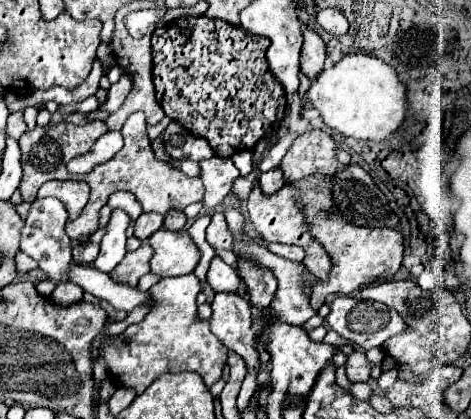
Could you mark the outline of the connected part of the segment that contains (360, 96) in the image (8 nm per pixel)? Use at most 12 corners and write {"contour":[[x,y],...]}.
{"contour":[[345,55],[307,99],[343,137],[385,143],[407,89],[377,57]]}

